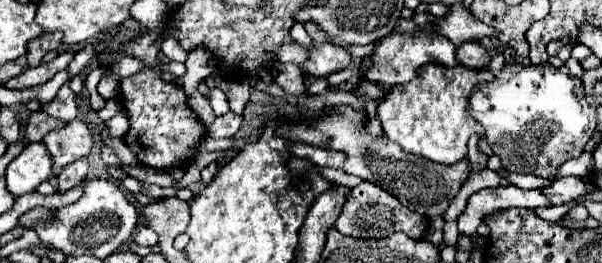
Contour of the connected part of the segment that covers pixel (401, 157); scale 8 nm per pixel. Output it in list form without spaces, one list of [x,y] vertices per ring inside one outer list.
[[[335,106],[331,112],[325,112],[323,118],[315,122],[301,120],[301,122],[293,122],[293,126],[285,124],[277,130],[277,134],[293,142],[305,142],[311,146],[345,152],[347,154],[347,162],[345,162],[347,174],[361,176],[363,180],[387,190],[403,206],[427,218],[445,214],[451,200],[455,198],[455,194],[459,192],[459,188],[469,176],[469,164],[465,158],[461,162],[455,162],[453,166],[437,166],[435,162],[403,152],[401,146],[389,142],[387,138],[381,138],[381,140],[371,138],[365,132],[365,116],[361,112],[355,112],[351,106]]]

